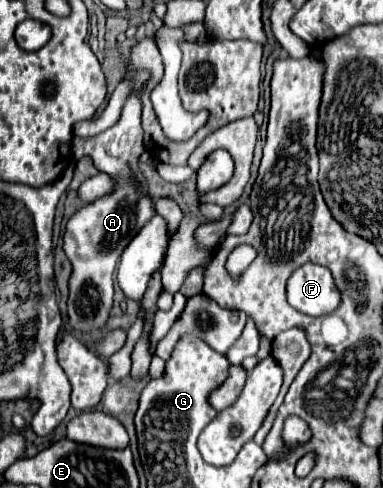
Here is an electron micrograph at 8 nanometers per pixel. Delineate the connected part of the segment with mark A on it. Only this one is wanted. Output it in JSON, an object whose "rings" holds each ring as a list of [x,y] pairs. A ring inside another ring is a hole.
{"rings":[[[133,94],[127,102],[125,102],[125,108],[123,108],[123,114],[121,114],[121,120],[113,126],[113,128],[109,128],[109,130],[105,130],[105,132],[101,132],[101,134],[97,134],[97,136],[93,136],[93,138],[80,138],[74,137],[72,140],[72,154],[75,160],[79,160],[84,156],[91,156],[93,160],[93,164],[95,164],[95,168],[99,170],[99,172],[105,172],[111,180],[113,180],[113,190],[109,192],[109,194],[105,194],[105,196],[101,196],[101,198],[95,198],[93,202],[89,202],[87,206],[83,206],[81,210],[77,210],[69,220],[67,220],[67,226],[65,226],[65,234],[63,234],[63,250],[65,250],[65,254],[67,254],[67,258],[69,258],[69,262],[71,262],[71,266],[73,266],[73,270],[89,270],[89,272],[81,272],[81,274],[77,274],[75,278],[71,276],[69,278],[69,300],[67,300],[67,316],[69,316],[69,326],[73,328],[73,330],[79,330],[79,332],[83,332],[83,334],[91,334],[93,330],[101,330],[101,328],[105,328],[105,324],[107,324],[107,320],[109,320],[109,316],[111,316],[111,306],[113,306],[113,272],[115,272],[115,268],[117,268],[117,262],[119,262],[119,258],[121,258],[121,254],[123,254],[123,250],[125,250],[125,246],[133,240],[133,236],[145,226],[145,222],[149,220],[149,218],[153,218],[155,216],[155,206],[153,206],[153,200],[151,200],[151,196],[149,196],[149,192],[147,192],[147,188],[141,188],[139,186],[139,180],[137,180],[137,176],[141,176],[141,168],[139,168],[139,156],[143,154],[143,150],[145,150],[145,146],[143,146],[143,128],[141,128],[141,102],[139,102],[139,96],[137,94]]]}

